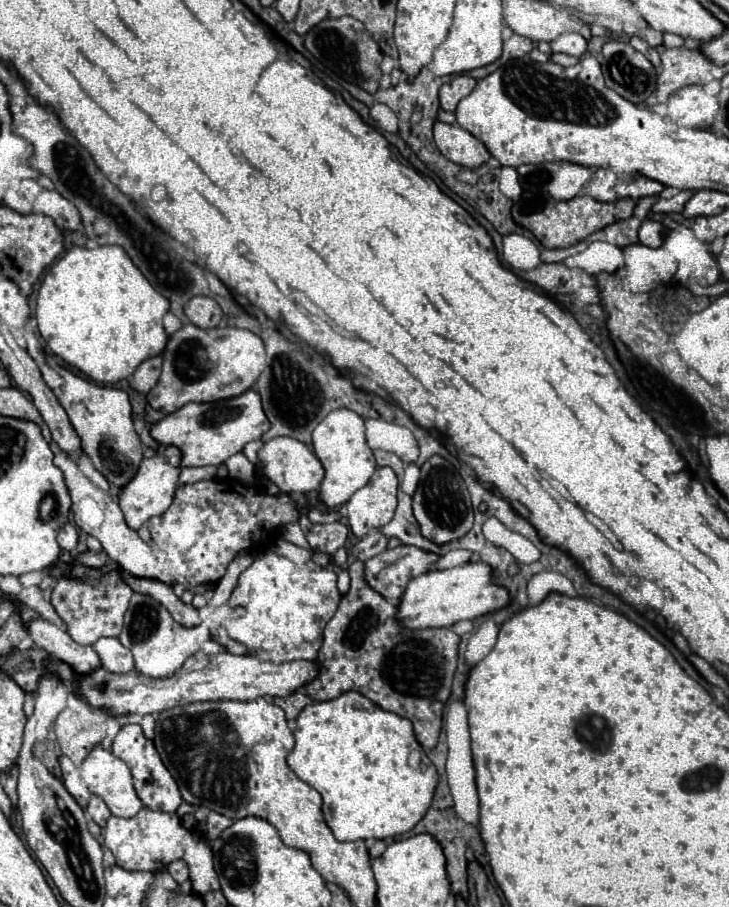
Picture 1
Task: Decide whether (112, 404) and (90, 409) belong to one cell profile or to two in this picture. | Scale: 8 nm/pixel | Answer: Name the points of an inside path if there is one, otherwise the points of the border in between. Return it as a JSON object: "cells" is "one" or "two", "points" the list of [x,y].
{"cells":"one","points":[[101,408]]}

